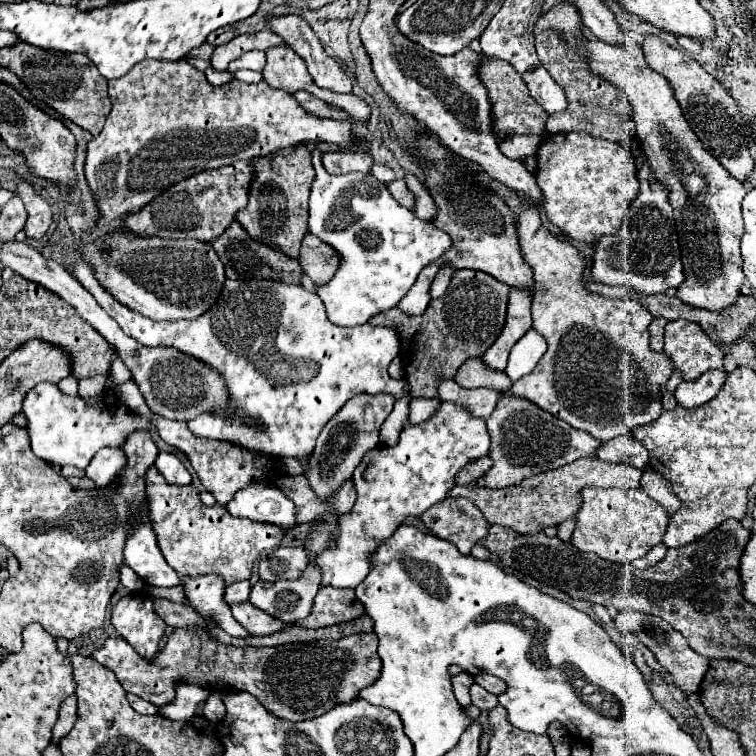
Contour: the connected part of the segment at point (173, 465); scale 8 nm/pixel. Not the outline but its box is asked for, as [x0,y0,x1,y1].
[155,451,191,485]

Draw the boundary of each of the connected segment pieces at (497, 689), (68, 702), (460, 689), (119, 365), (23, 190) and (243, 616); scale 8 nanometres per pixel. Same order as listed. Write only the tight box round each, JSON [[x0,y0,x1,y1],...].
[[475,673,505,695],[53,695,77,743],[451,671,473,707],[109,357,131,383],[17,181,53,239],[229,603,285,635]]

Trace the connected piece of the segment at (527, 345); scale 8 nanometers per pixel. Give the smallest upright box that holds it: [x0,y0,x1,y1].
[505,329,547,383]

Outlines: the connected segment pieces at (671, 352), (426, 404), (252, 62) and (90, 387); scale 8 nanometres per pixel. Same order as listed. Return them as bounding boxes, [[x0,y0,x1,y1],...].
[[665,319,725,381],[409,399,439,425],[229,51,265,71],[79,375,105,397]]

